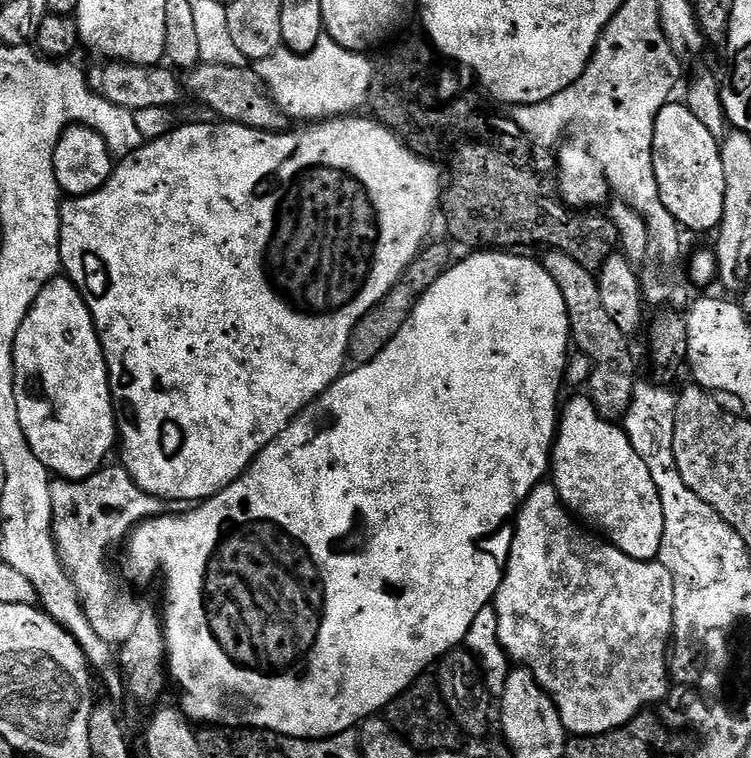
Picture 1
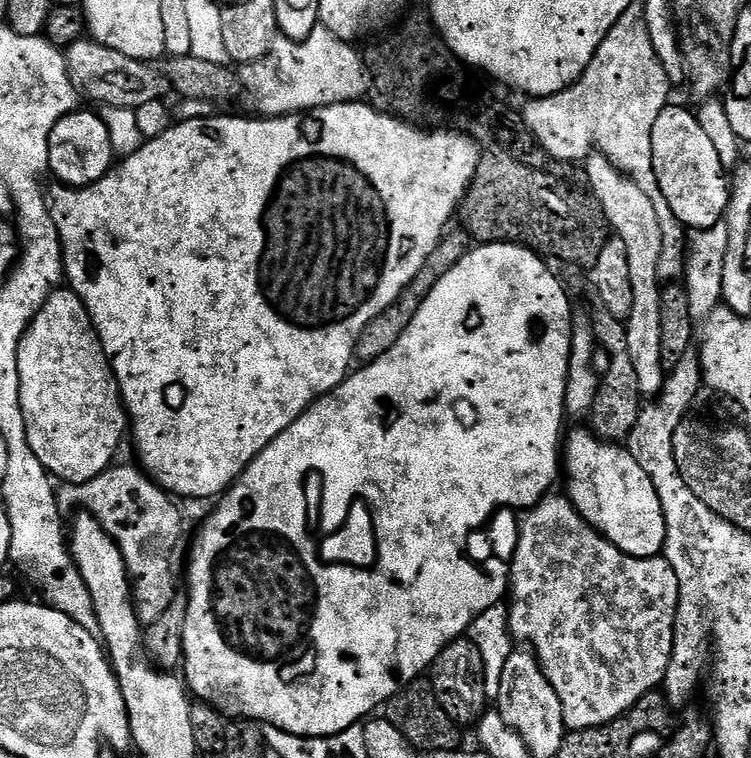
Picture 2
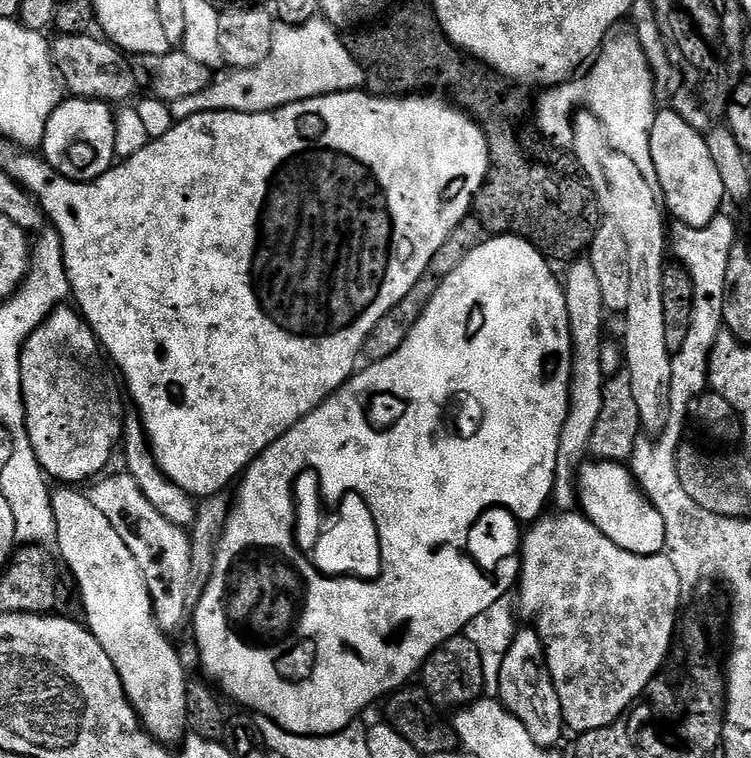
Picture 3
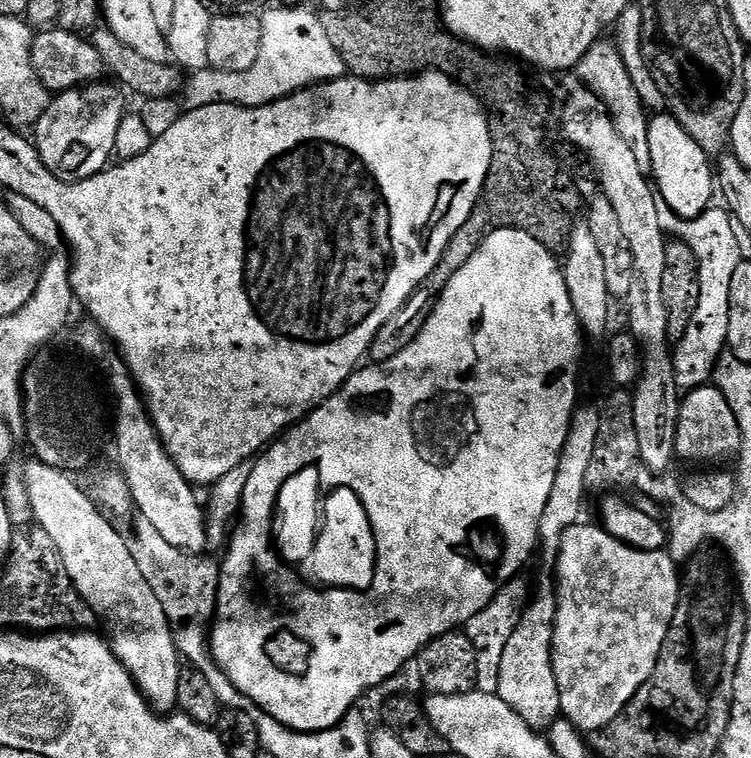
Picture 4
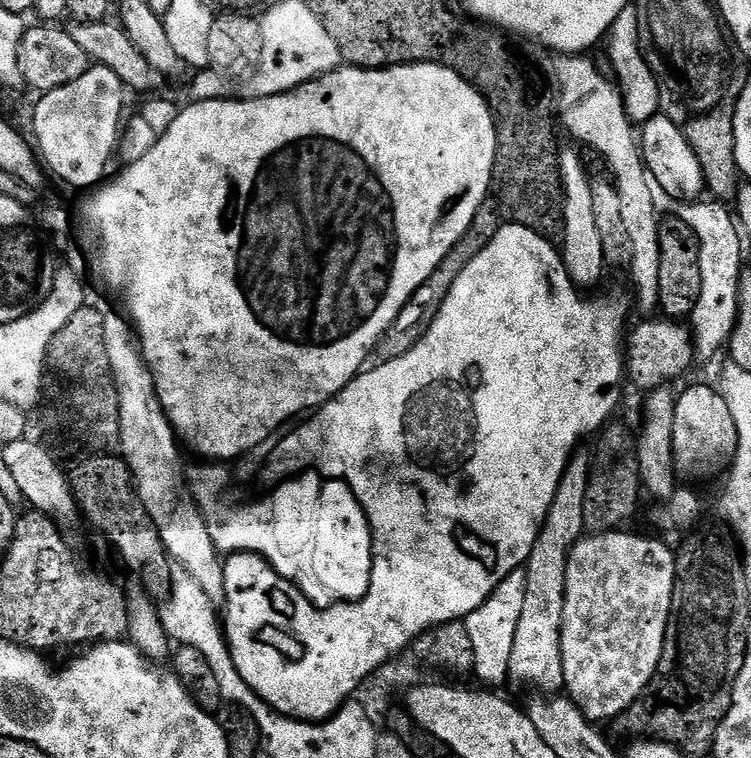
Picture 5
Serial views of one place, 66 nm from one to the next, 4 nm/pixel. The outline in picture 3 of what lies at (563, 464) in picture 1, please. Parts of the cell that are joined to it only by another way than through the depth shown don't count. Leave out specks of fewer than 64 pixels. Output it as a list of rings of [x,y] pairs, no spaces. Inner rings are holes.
[[[601,460],[581,464],[578,504],[589,522],[598,526],[598,530],[602,530],[614,546],[622,546],[622,550],[630,550],[630,554],[643,556],[659,556],[665,551],[666,522],[662,522],[662,514],[658,514],[658,510],[648,501],[636,477],[623,463]]]

